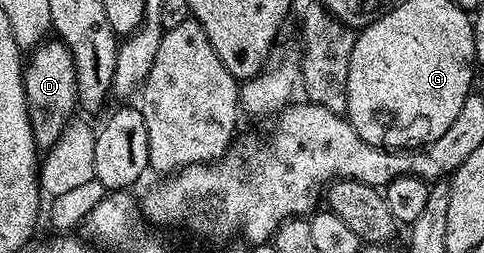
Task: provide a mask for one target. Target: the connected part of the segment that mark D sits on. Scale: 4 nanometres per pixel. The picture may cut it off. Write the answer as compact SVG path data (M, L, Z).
M56 37L46 38L38 47L32 48L30 57L23 67L25 77L25 100L29 106L29 120L33 140L38 148L48 149L59 141L63 129L74 118L78 110L77 74L72 53Z

